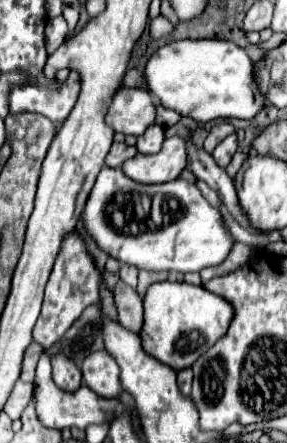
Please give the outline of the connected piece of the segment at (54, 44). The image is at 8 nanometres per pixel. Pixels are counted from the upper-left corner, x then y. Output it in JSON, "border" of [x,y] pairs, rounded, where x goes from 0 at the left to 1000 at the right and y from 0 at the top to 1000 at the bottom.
{"border":[[[220,36],[171,41],[164,45],[164,63],[157,63],[164,117],[185,122],[226,95],[226,81],[233,81],[233,50],[226,50],[226,41]]]}

